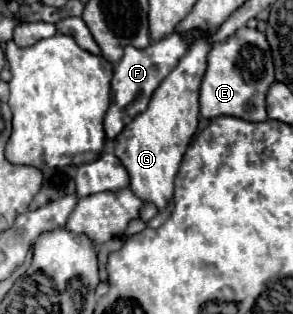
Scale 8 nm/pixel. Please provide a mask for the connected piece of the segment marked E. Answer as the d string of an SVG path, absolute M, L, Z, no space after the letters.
M242 27L208 51L208 69L200 85L200 113L206 119L230 115L254 123L266 121L266 91L272 83L274 65L266 37L256 29Z

